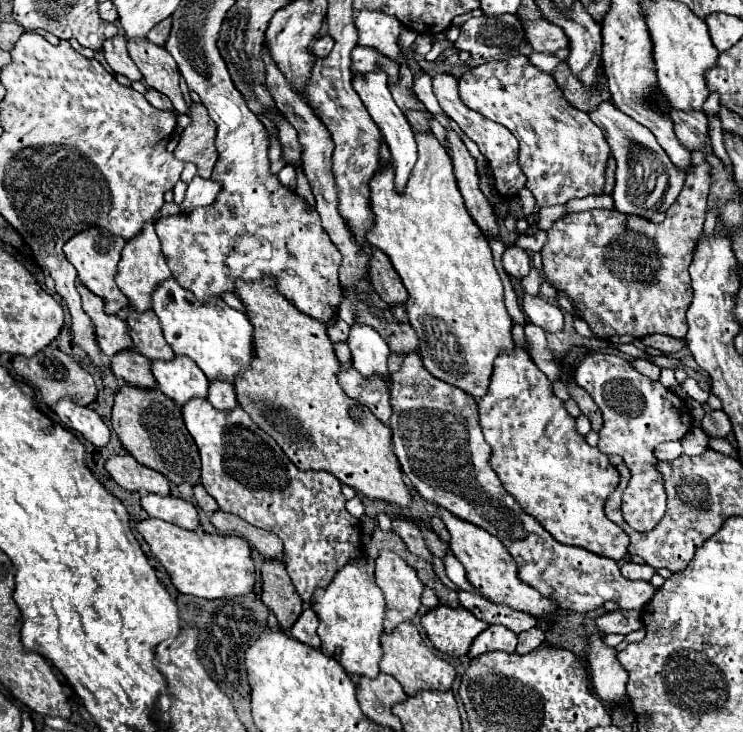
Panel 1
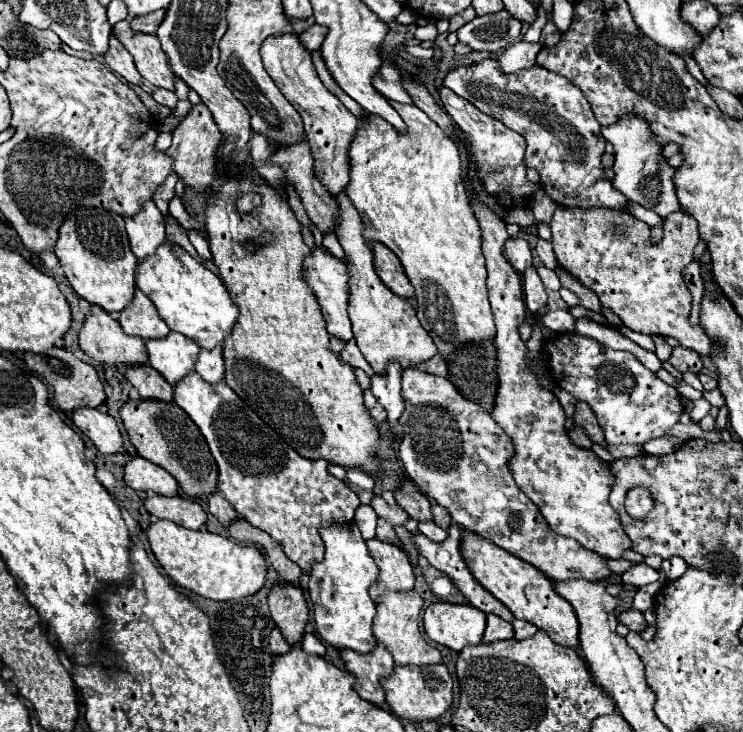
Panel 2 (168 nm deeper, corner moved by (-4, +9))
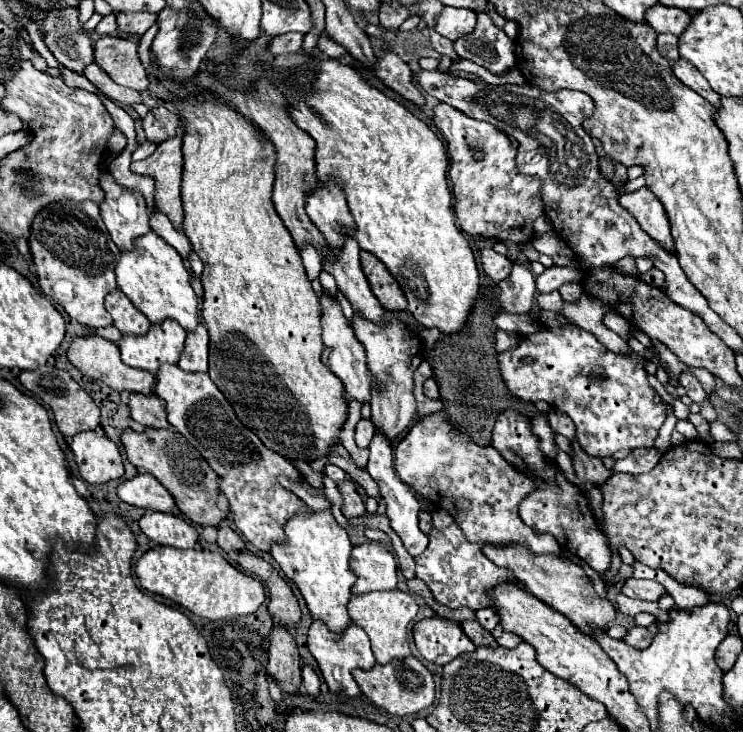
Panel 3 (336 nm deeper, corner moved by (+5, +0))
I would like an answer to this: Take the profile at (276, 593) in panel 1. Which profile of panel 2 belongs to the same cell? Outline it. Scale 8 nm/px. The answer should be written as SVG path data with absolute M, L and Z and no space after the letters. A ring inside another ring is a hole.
M276 585L268 597L270 615L288 645L300 645L308 623L308 607L300 587Z

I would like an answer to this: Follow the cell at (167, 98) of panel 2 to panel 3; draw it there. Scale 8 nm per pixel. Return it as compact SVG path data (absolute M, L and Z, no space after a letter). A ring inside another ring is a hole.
M155 106L149 110L149 114L143 118L143 128L145 128L145 134L147 134L147 140L155 142L155 144L161 144L165 142L167 138L175 136L177 134L177 128L179 128L179 122L181 118L167 110L165 106Z

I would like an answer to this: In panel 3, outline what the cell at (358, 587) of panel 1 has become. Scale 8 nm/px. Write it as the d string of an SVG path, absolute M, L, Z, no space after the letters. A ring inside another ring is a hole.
M279 478L281 486L287 490L293 490L309 510L315 514L299 512L295 518L291 518L285 526L287 540L281 546L271 548L271 556L277 560L281 570L297 584L301 590L307 608L315 620L321 620L331 632L343 634L351 618L347 614L347 604L351 598L351 586L355 584L355 572L349 566L349 554L351 554L351 540L349 534L337 524L337 520L331 514L331 502L321 490L315 490L311 484L293 484L287 478Z

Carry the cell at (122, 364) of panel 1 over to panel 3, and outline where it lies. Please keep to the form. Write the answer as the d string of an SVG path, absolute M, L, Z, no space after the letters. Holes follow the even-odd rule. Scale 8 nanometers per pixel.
M131 394L129 396L129 408L131 408L131 418L143 426L151 428L167 428L167 412L155 394Z

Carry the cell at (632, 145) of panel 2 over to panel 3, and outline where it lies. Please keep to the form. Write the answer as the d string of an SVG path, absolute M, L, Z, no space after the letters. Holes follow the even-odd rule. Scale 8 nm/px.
M625 182L617 184L617 196L619 204L629 210L639 226L665 250L673 252L673 238L671 238L671 226L667 222L667 214L663 210L663 204L649 188L639 188L635 192L625 190Z

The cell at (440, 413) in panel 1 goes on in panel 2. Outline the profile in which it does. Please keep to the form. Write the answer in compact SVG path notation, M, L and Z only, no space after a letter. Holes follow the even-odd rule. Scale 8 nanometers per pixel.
M406 369L402 397L406 409L400 417L402 441L398 457L420 491L448 509L462 529L482 537L488 535L494 545L500 545L556 581L600 581L610 575L604 557L586 551L570 537L554 533L538 507L520 491L510 471L514 445L480 405L462 397L446 377L418 369Z

